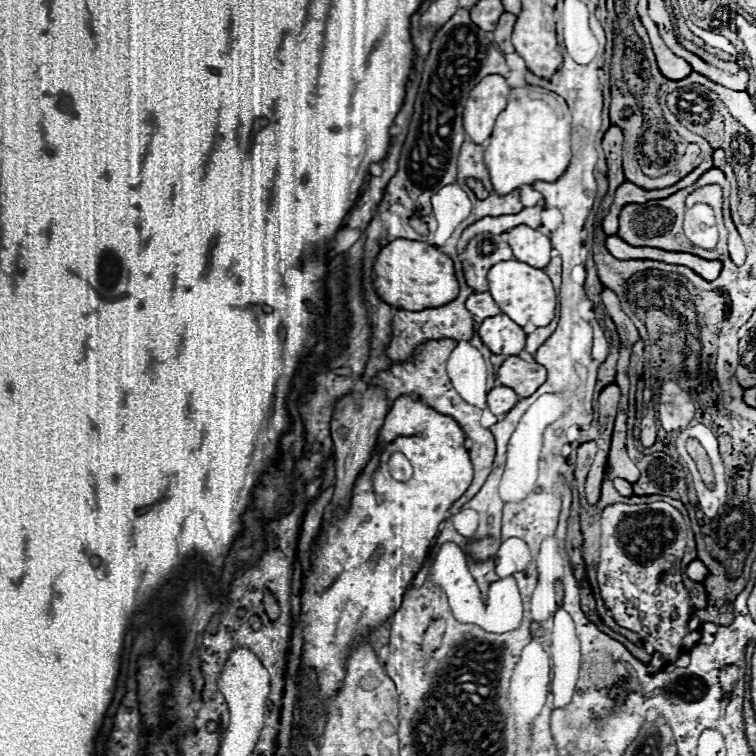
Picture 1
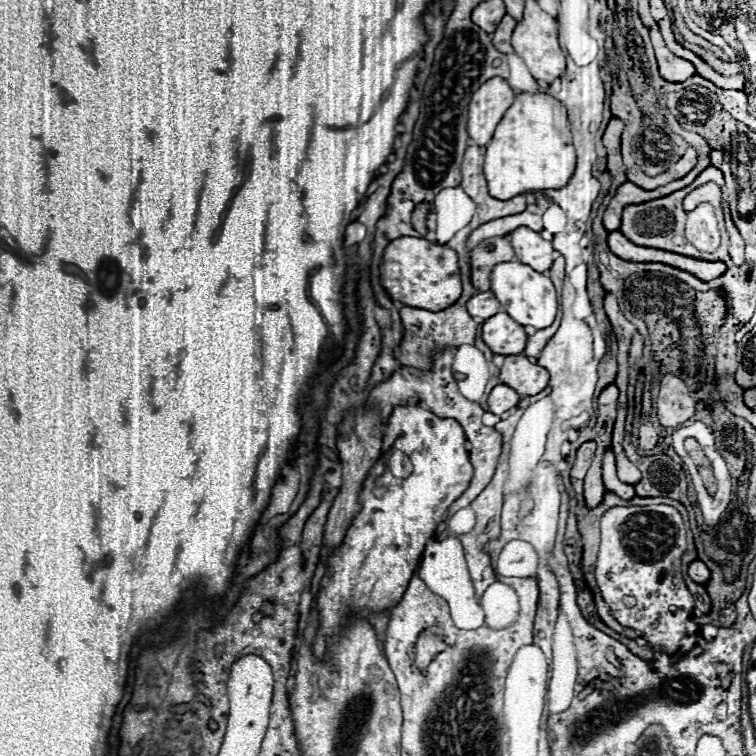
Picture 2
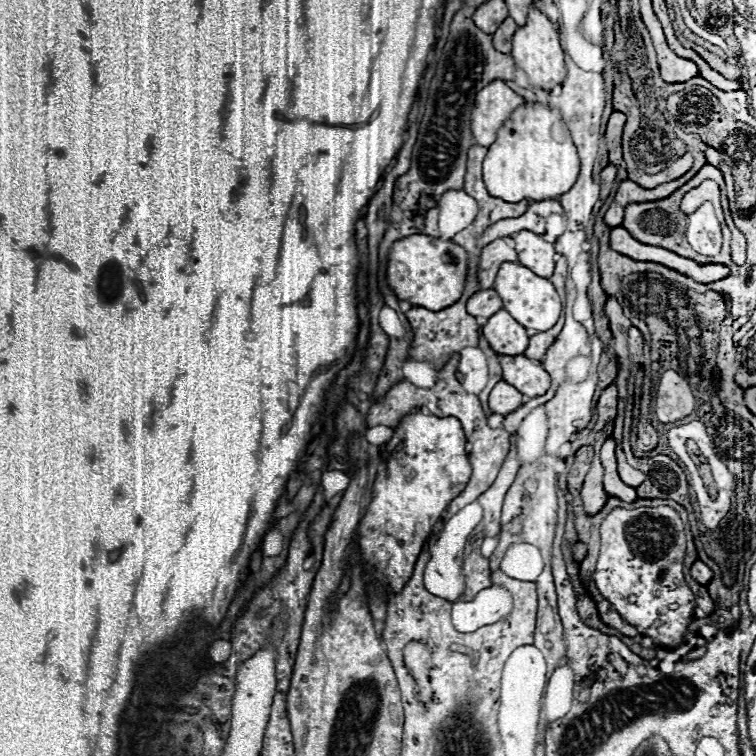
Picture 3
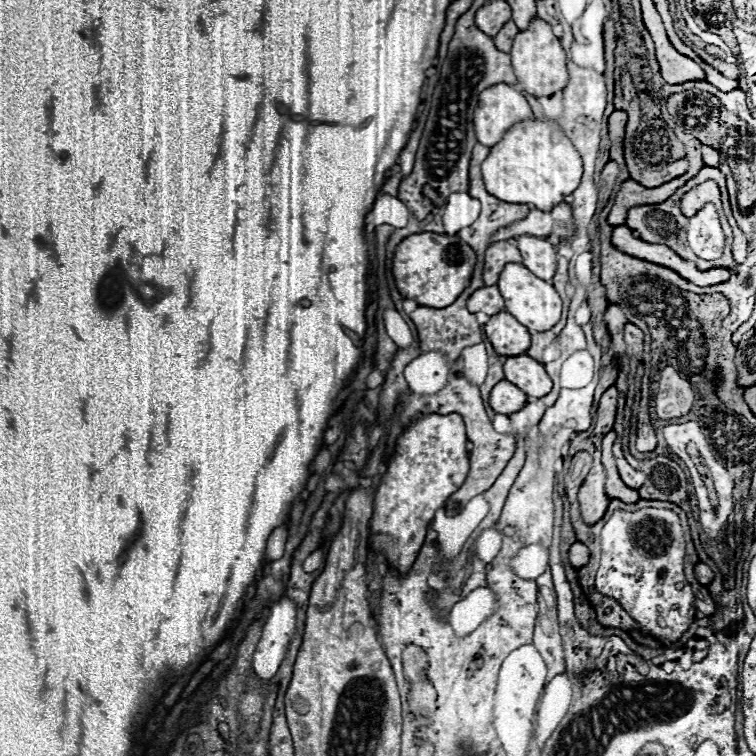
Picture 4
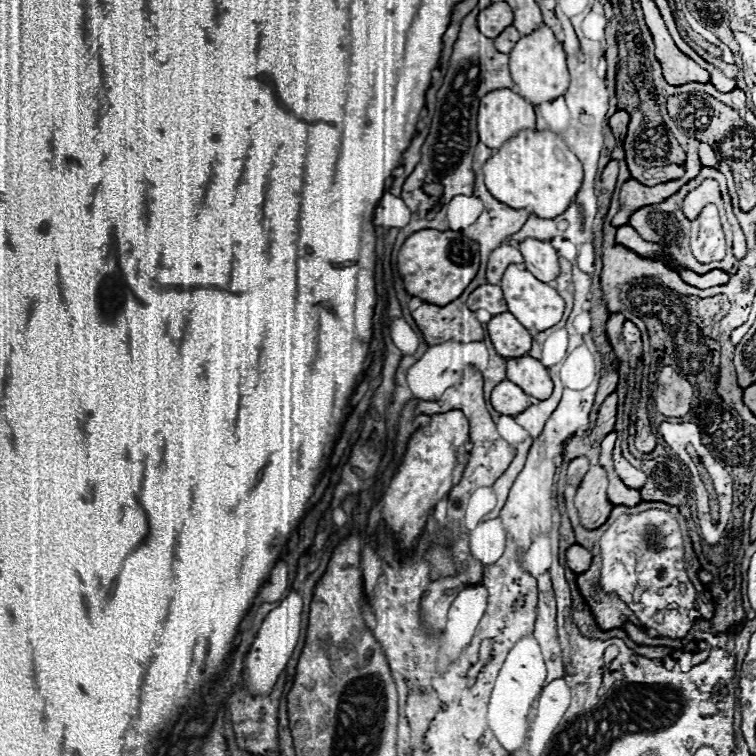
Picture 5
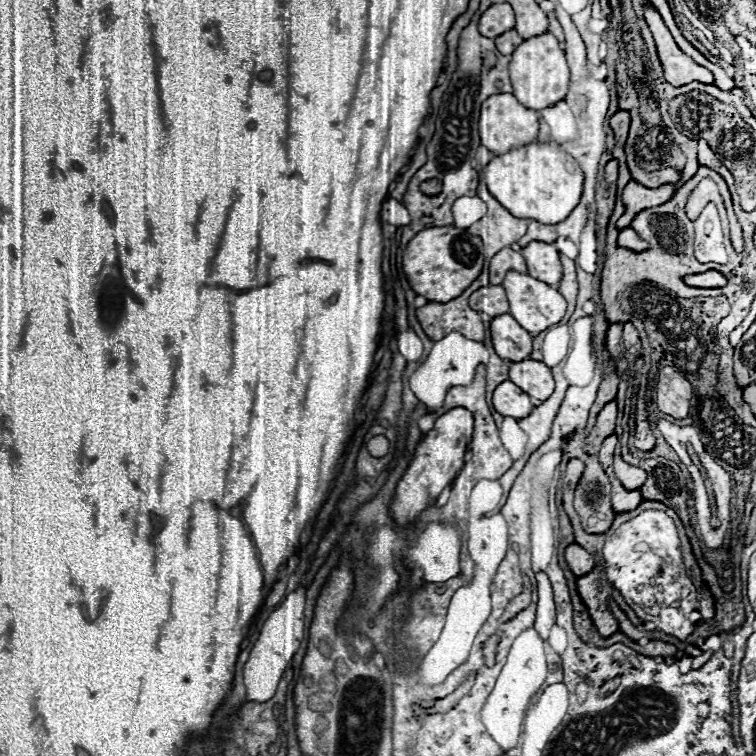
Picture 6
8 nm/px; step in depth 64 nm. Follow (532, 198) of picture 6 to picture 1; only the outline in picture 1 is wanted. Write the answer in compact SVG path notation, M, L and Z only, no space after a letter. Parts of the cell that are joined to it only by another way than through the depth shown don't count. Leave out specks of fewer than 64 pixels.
M524 86L510 92L506 110L496 118L484 162L498 196L506 196L524 184L556 182L570 166L570 122L566 102L544 88Z

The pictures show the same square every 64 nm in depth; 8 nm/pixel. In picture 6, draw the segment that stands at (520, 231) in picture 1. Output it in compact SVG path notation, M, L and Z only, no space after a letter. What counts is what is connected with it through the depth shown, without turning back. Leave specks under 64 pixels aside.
M530 242L522 248L522 254L528 264L528 274L536 280L544 280L550 286L558 286L562 280L560 254L552 244Z

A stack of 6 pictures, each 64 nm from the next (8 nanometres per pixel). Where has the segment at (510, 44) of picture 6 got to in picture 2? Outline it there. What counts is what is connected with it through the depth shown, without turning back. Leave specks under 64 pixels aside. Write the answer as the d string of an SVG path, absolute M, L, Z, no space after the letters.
M506 14L506 16L502 18L502 22L498 24L498 28L494 30L492 42L494 42L494 46L496 46L500 52L504 52L504 54L512 54L512 52L514 52L512 46L510 46L510 38L512 38L514 28L516 28L516 20Z

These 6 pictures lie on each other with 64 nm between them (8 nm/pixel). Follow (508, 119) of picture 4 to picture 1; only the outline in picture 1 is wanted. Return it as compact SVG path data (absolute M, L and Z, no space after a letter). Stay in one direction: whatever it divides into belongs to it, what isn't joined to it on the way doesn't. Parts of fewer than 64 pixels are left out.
M492 74L486 76L470 92L464 108L464 130L474 144L484 144L494 128L498 114L506 108L510 96L510 86L506 78Z

